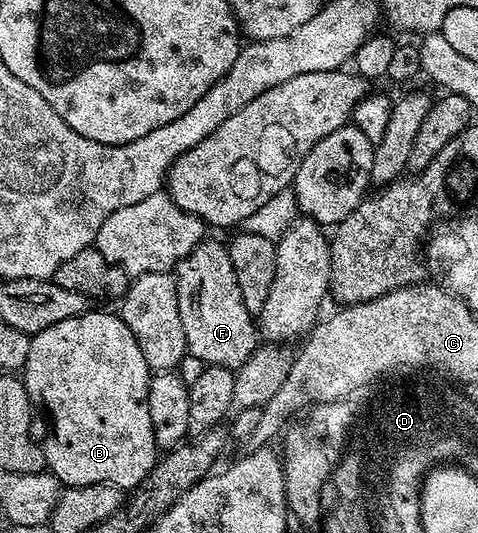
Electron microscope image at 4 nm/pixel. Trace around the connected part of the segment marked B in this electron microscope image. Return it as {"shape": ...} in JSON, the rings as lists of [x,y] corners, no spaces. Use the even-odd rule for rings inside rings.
{"shape":[[[89,310],[83,312],[81,316],[66,318],[66,322],[54,322],[54,326],[46,326],[46,330],[35,333],[29,342],[29,356],[22,369],[22,379],[28,395],[32,397],[33,401],[38,402],[39,407],[41,404],[48,411],[49,418],[52,419],[52,437],[49,438],[48,444],[46,443],[46,468],[48,472],[57,477],[61,485],[77,488],[91,484],[112,484],[121,490],[131,490],[137,488],[147,478],[158,459],[158,447],[154,430],[151,428],[150,410],[147,406],[150,369],[146,358],[142,358],[142,350],[134,334],[130,334],[130,326],[126,326],[126,322],[121,320],[115,311]]]}

